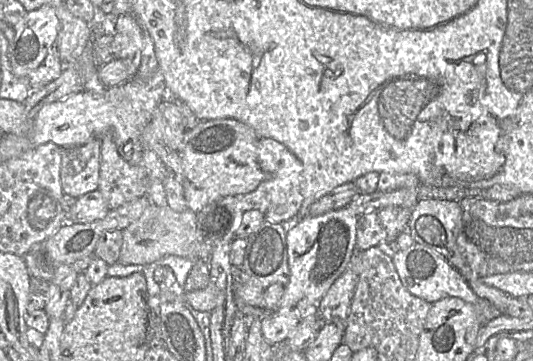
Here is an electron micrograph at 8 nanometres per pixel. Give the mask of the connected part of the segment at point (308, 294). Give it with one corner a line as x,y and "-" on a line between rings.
341,208
319,216
305,215
297,218
294,223
285,224
290,277
277,310
294,308
301,299
315,303
321,300
335,280
347,269
356,251
358,217
347,208

